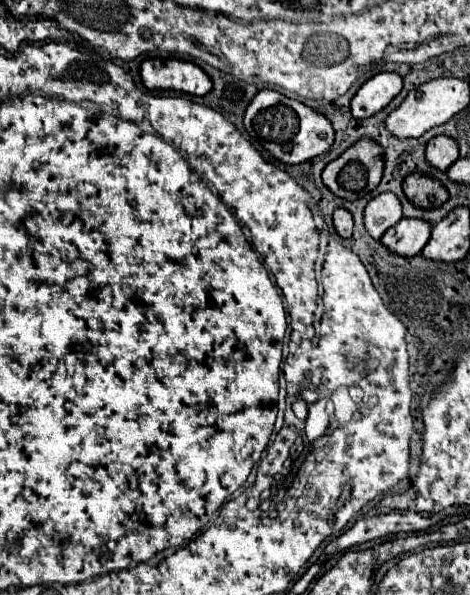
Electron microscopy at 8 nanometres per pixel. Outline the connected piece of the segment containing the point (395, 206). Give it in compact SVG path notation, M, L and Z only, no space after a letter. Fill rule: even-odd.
M389 191L373 197L365 207L365 227L373 239L381 239L381 235L401 217L401 203Z

